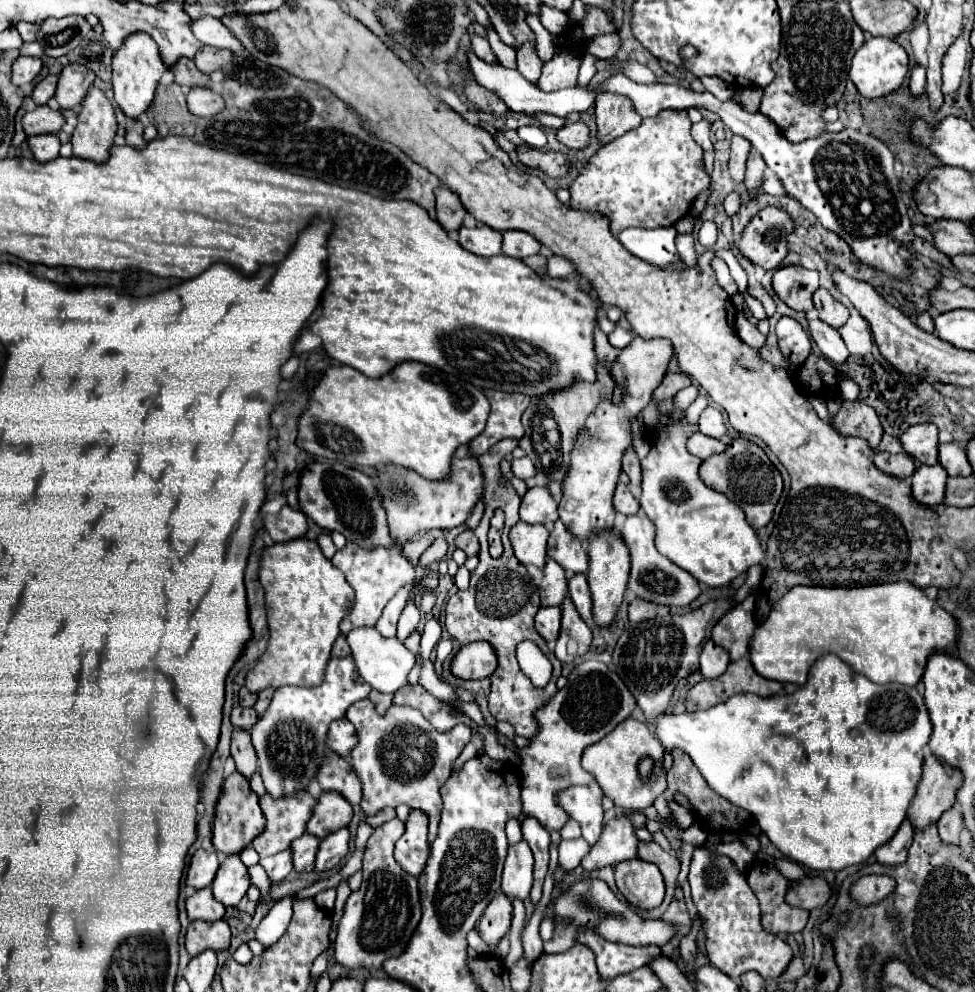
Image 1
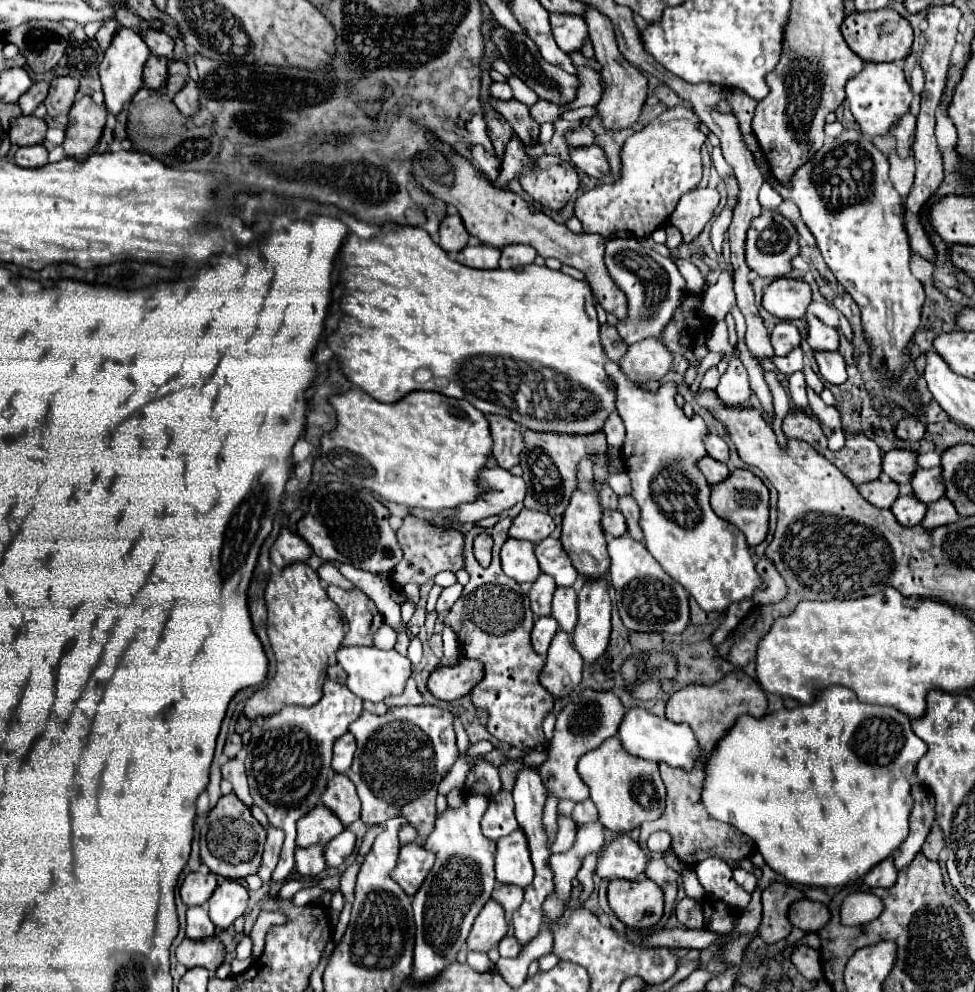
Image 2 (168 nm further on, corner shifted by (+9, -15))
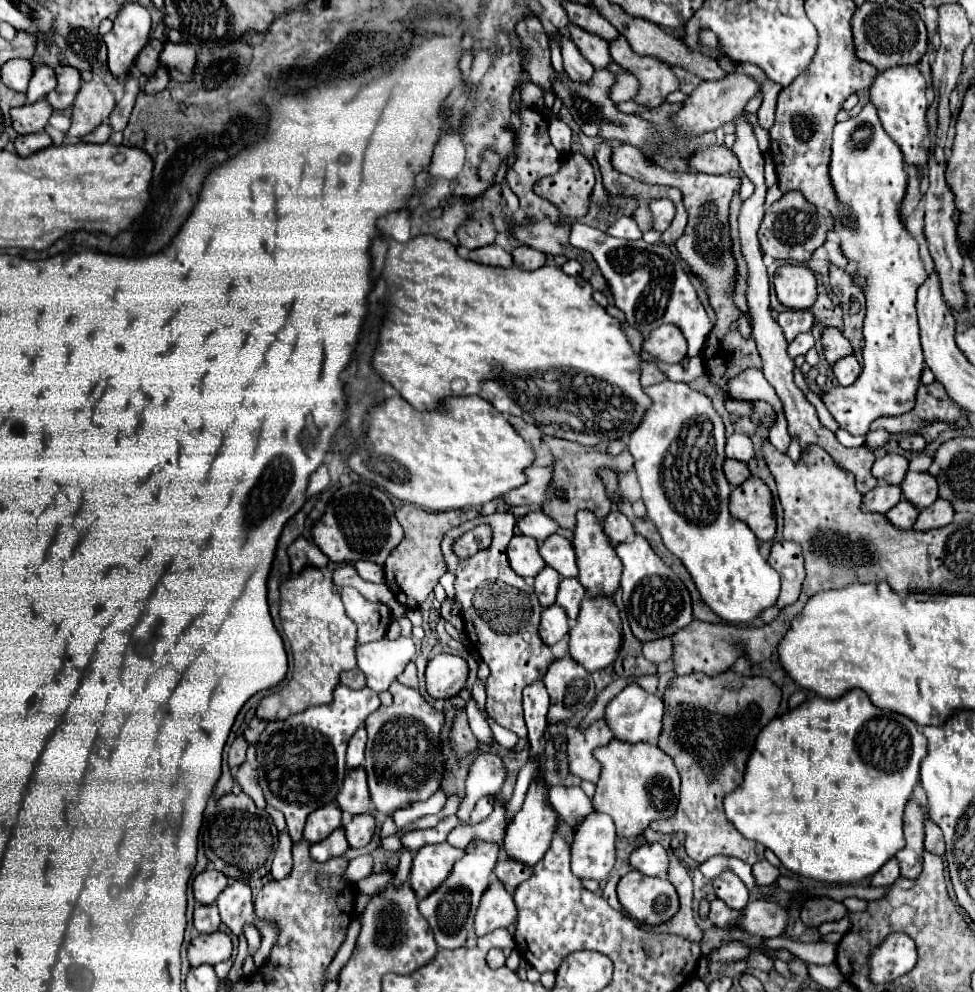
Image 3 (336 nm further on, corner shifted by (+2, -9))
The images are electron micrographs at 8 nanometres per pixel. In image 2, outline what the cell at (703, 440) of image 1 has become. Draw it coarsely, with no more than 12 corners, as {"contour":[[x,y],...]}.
{"contour":[[709,455],[697,461],[709,483],[719,483],[729,475],[725,463]]}

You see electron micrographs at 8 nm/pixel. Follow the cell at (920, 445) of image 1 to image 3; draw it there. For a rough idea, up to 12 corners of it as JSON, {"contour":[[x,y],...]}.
{"contour":[[896,453],[878,457],[872,475],[900,485],[908,461]]}

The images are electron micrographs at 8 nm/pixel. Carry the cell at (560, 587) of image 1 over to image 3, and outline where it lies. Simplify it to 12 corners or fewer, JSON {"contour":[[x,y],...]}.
{"contour":[[544,567],[534,579],[542,607],[556,601],[560,575]]}

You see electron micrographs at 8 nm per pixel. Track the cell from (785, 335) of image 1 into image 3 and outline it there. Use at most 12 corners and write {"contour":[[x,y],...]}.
{"contour":[[810,311],[780,313],[776,321],[786,341],[812,329],[814,315]]}

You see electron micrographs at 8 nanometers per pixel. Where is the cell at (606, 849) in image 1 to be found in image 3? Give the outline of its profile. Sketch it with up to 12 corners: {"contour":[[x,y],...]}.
{"contour":[[660,843],[632,851],[630,865],[644,875],[662,877],[668,853]]}

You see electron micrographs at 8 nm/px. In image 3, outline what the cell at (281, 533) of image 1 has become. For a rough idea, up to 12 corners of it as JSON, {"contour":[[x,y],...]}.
{"contour":[[308,539],[290,547],[292,573],[306,567],[326,567],[328,557]]}

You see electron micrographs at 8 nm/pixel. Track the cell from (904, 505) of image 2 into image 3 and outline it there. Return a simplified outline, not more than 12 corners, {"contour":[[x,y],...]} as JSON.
{"contour":[[906,499],[886,513],[896,529],[912,529],[918,509]]}

